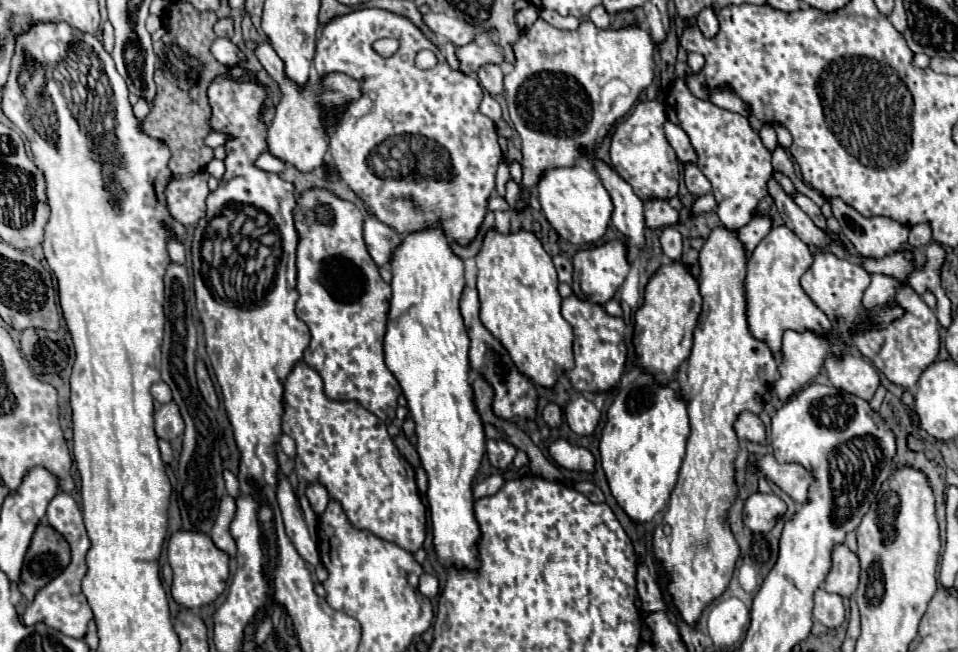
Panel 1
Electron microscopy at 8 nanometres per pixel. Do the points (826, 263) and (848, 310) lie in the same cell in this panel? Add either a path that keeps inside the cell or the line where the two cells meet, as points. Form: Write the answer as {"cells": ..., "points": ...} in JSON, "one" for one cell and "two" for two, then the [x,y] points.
{"cells":"one","points":[[835,268],[838,280],[838,290]]}

